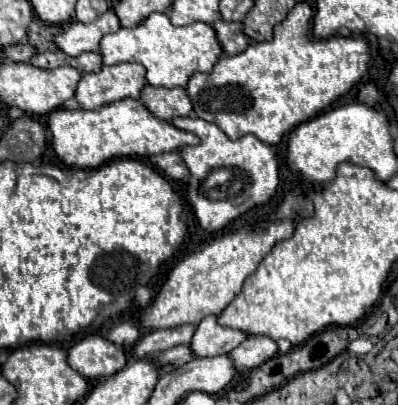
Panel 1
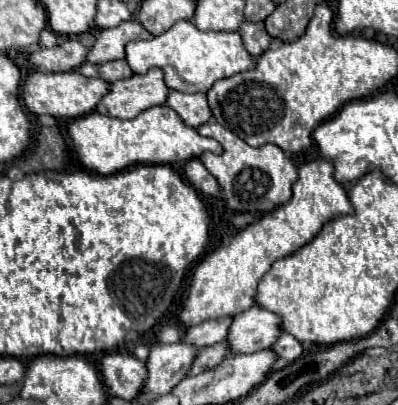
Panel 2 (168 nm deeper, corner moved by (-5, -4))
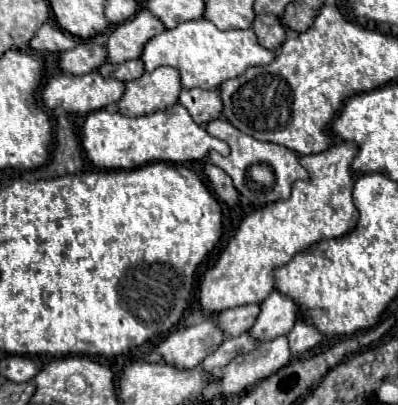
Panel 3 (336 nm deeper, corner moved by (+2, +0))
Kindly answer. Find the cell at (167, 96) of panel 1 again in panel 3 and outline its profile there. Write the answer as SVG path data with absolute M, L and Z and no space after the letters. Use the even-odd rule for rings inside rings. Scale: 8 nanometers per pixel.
M191 88L183 90L179 96L179 104L183 104L193 120L199 126L207 126L211 120L221 118L221 96L219 90L201 90L201 88Z

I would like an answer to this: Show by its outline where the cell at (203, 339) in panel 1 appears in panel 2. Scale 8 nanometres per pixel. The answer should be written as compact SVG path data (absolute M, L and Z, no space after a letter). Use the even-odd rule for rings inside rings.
M252 306L232 318L226 342L232 354L258 352L270 348L280 334L280 318L268 310Z

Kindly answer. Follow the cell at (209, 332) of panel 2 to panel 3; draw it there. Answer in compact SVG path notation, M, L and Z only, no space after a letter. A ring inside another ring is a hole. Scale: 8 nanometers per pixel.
M247 304L247 306L237 306L225 312L219 312L215 322L219 324L219 328L229 334L229 336L241 336L245 332L249 332L249 328L253 326L253 320L257 320L257 312L261 310L259 304Z

